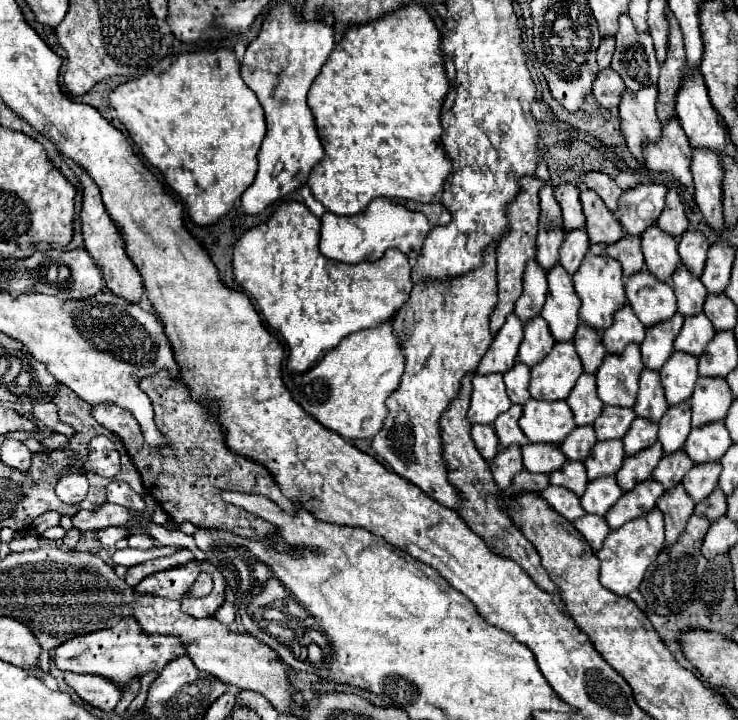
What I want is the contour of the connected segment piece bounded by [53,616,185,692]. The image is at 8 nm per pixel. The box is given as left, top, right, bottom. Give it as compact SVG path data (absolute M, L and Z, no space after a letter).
M123 618L117 626L107 630L89 632L83 636L75 636L55 648L53 660L55 666L63 672L75 674L95 674L107 680L113 680L121 688L121 692L129 690L133 678L141 678L147 672L161 672L171 660L185 654L185 646L175 636L161 636L161 634L145 634L143 628L137 624L135 618Z

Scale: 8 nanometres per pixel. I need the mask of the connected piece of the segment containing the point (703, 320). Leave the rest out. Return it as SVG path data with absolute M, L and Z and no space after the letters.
M699 312L699 316L687 316L675 340L675 350L701 356L713 336L715 336L715 328L707 320L707 316L703 316L703 312Z

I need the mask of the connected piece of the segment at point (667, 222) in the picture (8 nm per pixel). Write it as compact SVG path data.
M669 190L667 196L665 196L667 204L657 220L657 226L665 232L669 232L671 236L681 236L687 228L689 228L689 220L685 216L685 210L683 210L683 204L677 196L675 190Z

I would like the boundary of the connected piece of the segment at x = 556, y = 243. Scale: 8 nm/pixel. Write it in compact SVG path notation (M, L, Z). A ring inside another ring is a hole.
M543 158L537 160L535 176L545 180L545 186L539 190L539 204L541 204L541 216L539 216L539 252L537 252L537 262L549 270L559 262L559 248L565 240L565 228L561 222L561 208L553 196L553 184L549 182L549 172L543 162Z

